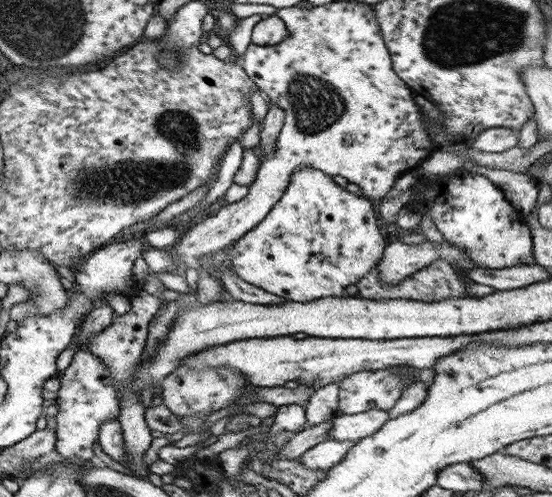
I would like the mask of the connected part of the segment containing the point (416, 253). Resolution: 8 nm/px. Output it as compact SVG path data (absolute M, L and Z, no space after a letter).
M444 240L440 243L425 241L420 244L388 241L375 269L384 285L394 287L402 282L404 277L433 265L438 258L450 264L453 261L462 261L466 257L459 248Z

